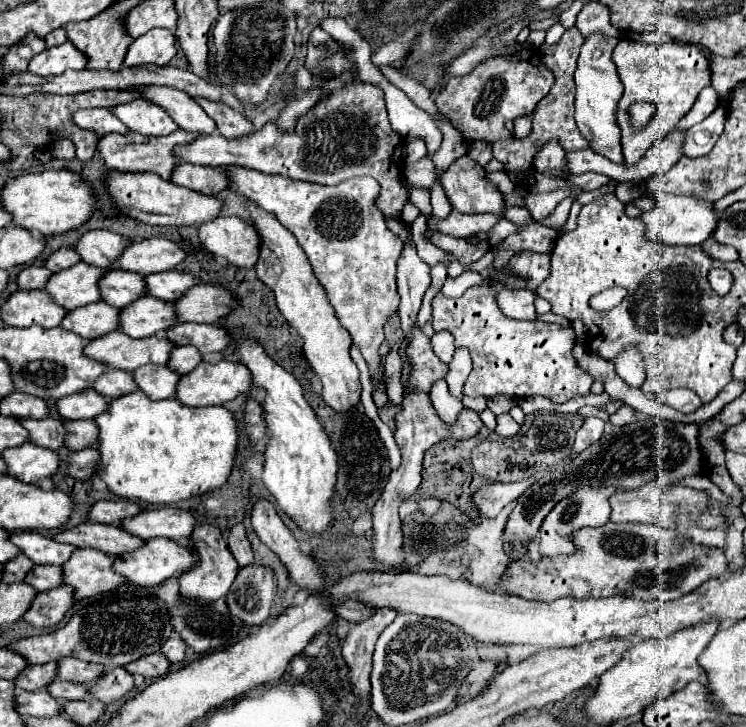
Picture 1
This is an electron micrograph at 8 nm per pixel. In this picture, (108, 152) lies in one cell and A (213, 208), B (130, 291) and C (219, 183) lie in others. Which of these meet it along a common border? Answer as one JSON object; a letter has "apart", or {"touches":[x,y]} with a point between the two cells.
{"A":{"touches":[143,171]},"B":"apart","C":{"touches":[174,170]}}

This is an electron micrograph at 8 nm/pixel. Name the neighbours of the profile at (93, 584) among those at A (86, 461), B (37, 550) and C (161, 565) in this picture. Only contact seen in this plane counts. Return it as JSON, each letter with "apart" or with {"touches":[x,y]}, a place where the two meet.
{"A":"apart","B":{"touches":[70,557]},"C":{"touches":[117,572]}}

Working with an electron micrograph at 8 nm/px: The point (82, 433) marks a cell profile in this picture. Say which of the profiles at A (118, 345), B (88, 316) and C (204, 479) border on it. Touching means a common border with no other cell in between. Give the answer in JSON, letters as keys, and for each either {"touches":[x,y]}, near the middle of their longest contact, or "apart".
{"A":"apart","B":"apart","C":{"touches":[98,431]}}

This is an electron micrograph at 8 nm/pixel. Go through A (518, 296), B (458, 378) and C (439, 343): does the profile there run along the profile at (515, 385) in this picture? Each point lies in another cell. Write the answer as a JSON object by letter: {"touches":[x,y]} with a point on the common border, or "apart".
{"A":{"touches":[505,314]},"B":{"touches":[471,366]},"C":{"touches":[449,333]}}

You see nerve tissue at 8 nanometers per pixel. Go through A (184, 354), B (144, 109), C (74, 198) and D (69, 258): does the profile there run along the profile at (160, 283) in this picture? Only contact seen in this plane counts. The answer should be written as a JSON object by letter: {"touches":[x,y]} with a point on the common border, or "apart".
{"A":"apart","B":"apart","C":"apart","D":"apart"}

